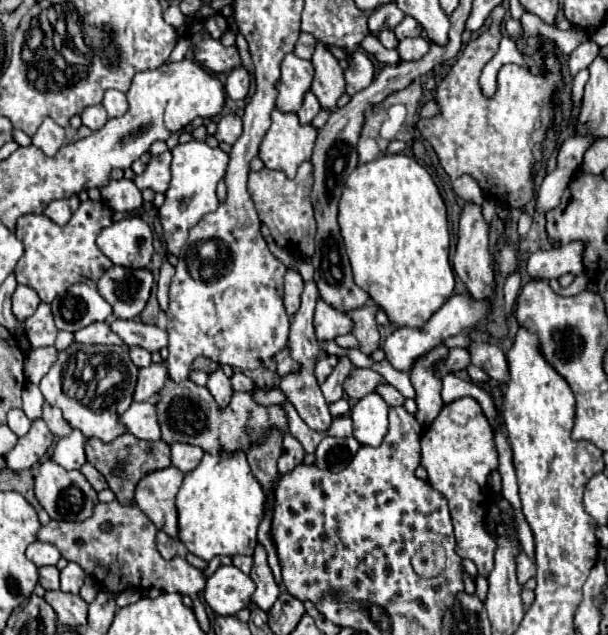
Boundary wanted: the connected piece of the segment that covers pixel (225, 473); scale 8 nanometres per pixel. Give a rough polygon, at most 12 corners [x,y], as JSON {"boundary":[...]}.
{"boundary":[[245,451],[209,455],[177,493],[201,559],[253,555],[265,493]]}

